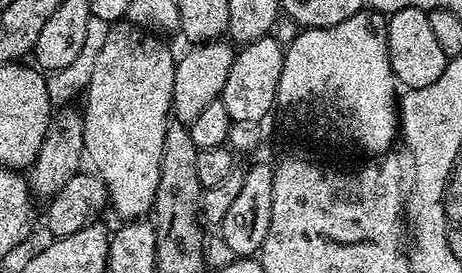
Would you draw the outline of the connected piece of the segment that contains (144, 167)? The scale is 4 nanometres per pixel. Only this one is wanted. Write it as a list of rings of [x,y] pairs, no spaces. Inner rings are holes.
[[[129,23],[121,24],[115,24],[107,35],[104,47],[96,58],[91,83],[84,92],[84,147],[89,164],[94,164],[93,172],[101,177],[106,185],[109,208],[114,208],[122,219],[142,219],[153,210],[156,187],[160,183],[165,133],[172,117],[172,83],[176,53],[162,42],[165,40],[161,36]]]

